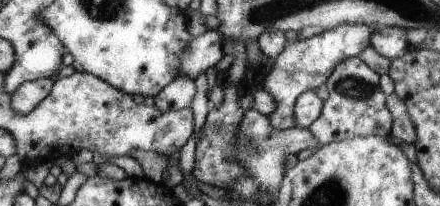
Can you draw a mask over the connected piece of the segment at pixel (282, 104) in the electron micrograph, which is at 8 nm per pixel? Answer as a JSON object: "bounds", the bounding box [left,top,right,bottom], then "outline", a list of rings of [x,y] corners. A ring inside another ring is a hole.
{"bounds":[264,24,372,130],"outline":[[[340,24],[329,30],[323,30],[308,39],[288,43],[275,57],[275,64],[264,77],[265,90],[274,98],[276,109],[268,116],[274,129],[283,130],[296,127],[291,112],[296,98],[304,91],[316,88],[324,83],[333,67],[344,58],[357,56],[369,44],[372,26],[366,24]]]}

